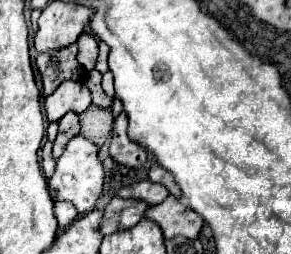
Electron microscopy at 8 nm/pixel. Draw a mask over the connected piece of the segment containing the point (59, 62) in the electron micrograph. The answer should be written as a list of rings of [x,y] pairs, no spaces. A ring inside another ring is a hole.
[[[70,45],[58,53],[40,53],[36,67],[42,79],[42,93],[48,97],[62,81],[82,81],[80,65],[76,61],[76,45]]]

